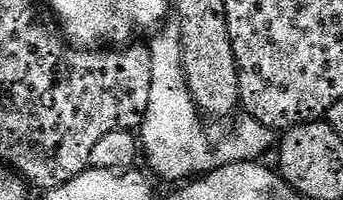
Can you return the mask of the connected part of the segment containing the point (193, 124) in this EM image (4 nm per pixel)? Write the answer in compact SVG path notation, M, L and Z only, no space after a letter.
M176 28L160 30L161 37L151 41L151 103L147 103L145 121L139 130L139 145L143 150L143 161L150 165L165 181L185 183L204 174L222 169L224 165L234 165L236 161L260 162L265 152L271 152L278 144L276 132L254 117L241 115L236 118L237 126L233 137L229 137L218 149L213 149L209 137L205 134L206 122L199 112L197 104L191 99L187 79L183 71L181 39Z

